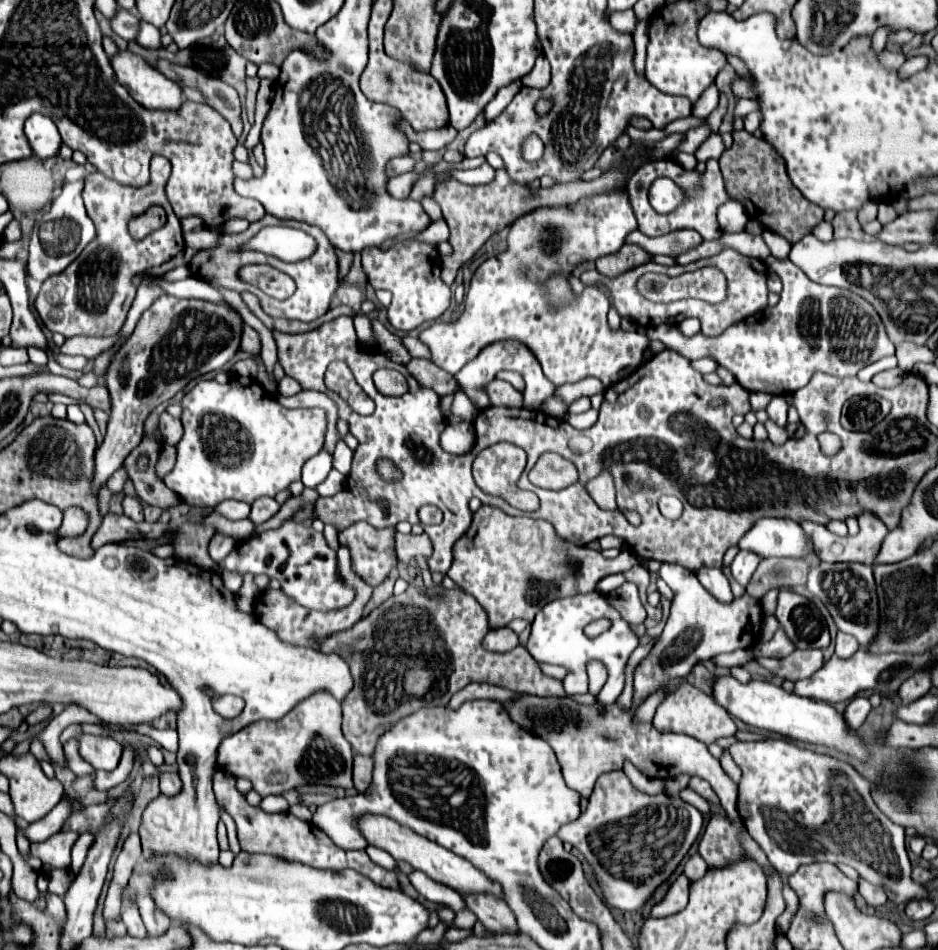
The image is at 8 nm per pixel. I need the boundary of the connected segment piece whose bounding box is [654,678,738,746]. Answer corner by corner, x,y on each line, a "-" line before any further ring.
684,678
672,680
668,684
668,688
674,688
674,686
678,686
678,688
664,698
664,702
658,706
658,710
654,714
654,726
660,732
684,732
684,734
704,742
706,746
714,744
718,738
734,736
738,732
732,716
712,696
708,696
704,690
692,686

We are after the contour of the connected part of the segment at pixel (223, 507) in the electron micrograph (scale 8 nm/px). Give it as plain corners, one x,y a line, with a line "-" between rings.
224,500
222,504
216,506
216,512
220,512
226,518
232,518
232,520
242,520
250,514
250,504
240,502
240,500

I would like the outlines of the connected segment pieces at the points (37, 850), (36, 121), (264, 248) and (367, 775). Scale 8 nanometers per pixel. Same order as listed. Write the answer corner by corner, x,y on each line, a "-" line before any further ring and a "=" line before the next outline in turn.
66,830
66,832
58,832
52,838
40,842
40,844
30,844
30,858
28,864
42,874
48,874
54,868
70,868
70,852
72,846
78,840
78,832
=
40,112
30,114
26,124
24,124
24,132
26,132
26,138
30,142
30,148
34,150
34,156
38,156
42,160
52,158
58,154
58,148
60,148
60,156
64,160
72,158
72,148
62,144
60,134
56,130
56,124
52,122
50,116
40,114
=
268,226
248,242
248,248
278,256
284,262
296,262
308,258
316,250
316,242
302,230
288,226
=
356,754
354,756
354,786
358,792
368,790
368,786
372,784
372,772
374,772
374,760

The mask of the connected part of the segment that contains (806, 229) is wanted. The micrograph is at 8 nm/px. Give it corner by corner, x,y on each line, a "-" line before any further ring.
746,130
734,132
734,144
722,152
720,168
730,196
744,204
748,216
764,224
768,230
784,236
790,244
796,244
806,234
812,234
814,226
824,220
824,210
800,194
800,190
790,182
786,174
784,160
772,152
764,138
756,138

